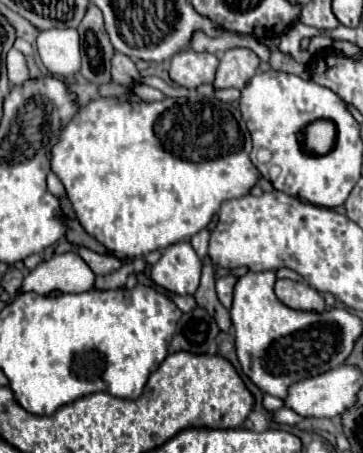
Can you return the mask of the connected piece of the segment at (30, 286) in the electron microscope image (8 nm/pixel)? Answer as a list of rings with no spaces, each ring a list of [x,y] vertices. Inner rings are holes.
[[[73,251],[67,253],[57,253],[49,261],[41,261],[21,283],[19,293],[37,293],[37,295],[49,295],[51,291],[61,291],[61,293],[83,293],[95,289],[95,273],[89,269],[89,265]]]

